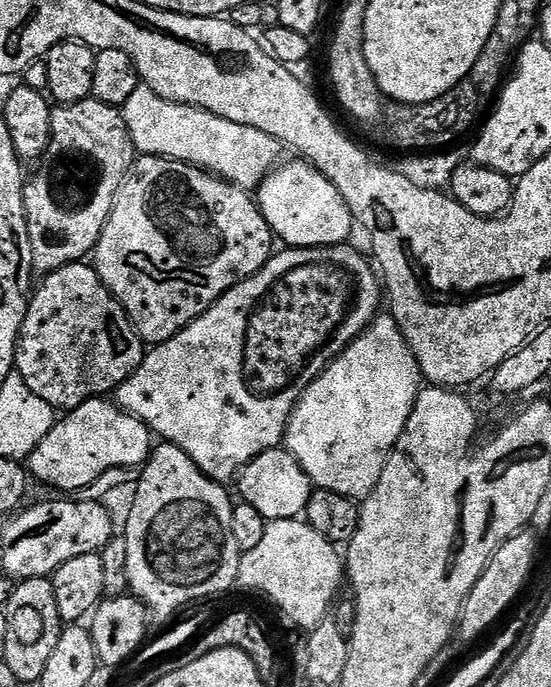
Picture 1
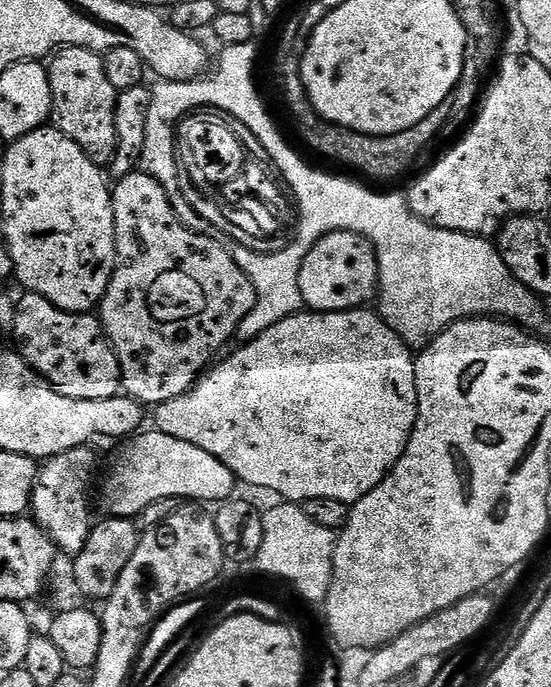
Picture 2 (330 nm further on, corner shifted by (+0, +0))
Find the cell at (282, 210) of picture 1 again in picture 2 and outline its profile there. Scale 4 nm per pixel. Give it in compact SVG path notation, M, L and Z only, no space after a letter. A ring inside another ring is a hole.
M328 232L306 254L298 274L304 308L313 312L349 312L373 299L380 279L376 250L357 232Z

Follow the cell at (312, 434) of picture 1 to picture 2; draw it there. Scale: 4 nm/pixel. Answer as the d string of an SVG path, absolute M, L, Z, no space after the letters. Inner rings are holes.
M364 306L352 308L349 312L304 310L270 326L270 330L266 330L256 339L241 343L239 345L241 348L233 356L226 357L221 364L213 363L192 385L191 392L183 392L178 398L170 398L155 405L155 431L170 434L170 438L178 438L182 442L198 445L202 450L206 450L206 454L214 454L218 462L225 464L236 475L241 485L249 484L252 488L265 488L268 492L277 492L280 495L277 497L281 501L303 502L310 498L334 498L349 506L355 504L357 500L370 494L370 490L377 488L395 464L403 458L406 446L410 442L410 434L416 425L418 410L413 349L404 343L402 337L394 334L394 330L390 330L390 326L379 314L375 311L367 312L368 310Z

